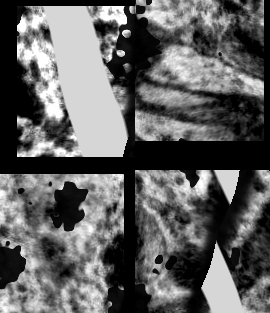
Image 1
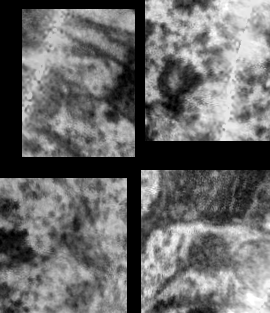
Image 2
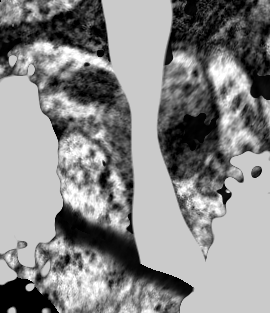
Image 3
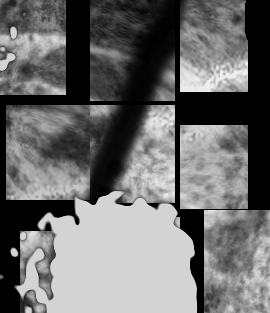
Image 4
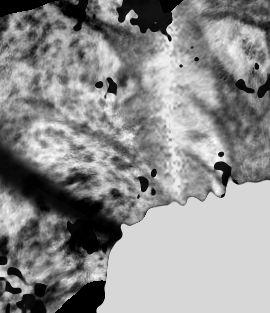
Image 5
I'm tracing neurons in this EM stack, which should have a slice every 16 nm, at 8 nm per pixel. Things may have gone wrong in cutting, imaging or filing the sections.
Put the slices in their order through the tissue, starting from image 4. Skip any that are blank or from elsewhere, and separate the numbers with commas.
4, 3, 2, 5, 1

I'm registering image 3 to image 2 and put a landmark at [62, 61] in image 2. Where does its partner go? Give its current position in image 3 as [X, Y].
[231, 125]

